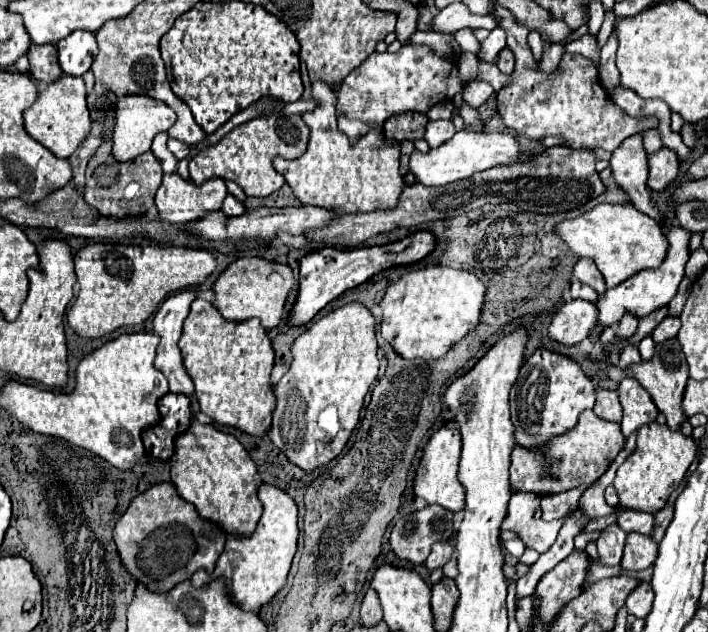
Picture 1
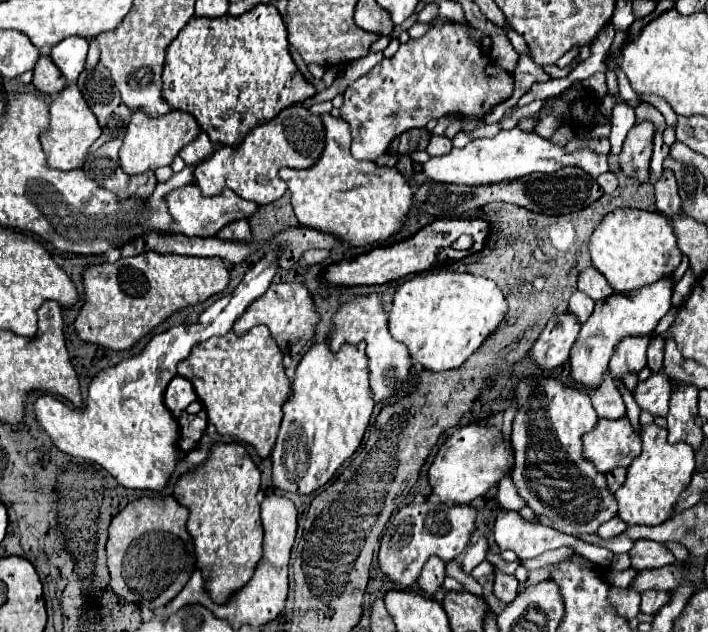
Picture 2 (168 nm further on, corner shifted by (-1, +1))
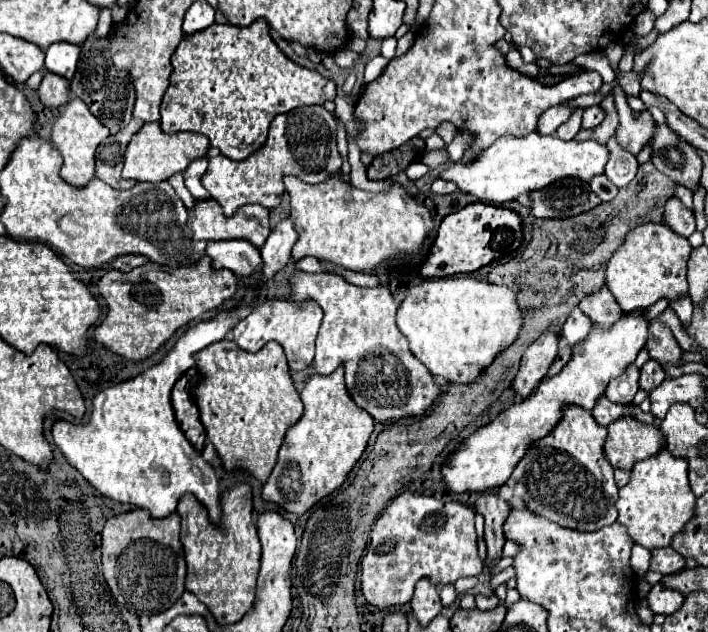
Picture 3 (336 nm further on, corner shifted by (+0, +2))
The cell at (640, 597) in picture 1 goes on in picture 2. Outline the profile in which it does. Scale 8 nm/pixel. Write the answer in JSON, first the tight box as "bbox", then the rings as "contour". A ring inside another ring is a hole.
{"bbox":[640,590,668,614],"contour":[[[658,590],[642,592],[640,612],[644,612],[644,614],[656,614],[660,610],[660,606],[664,606],[666,602],[668,602],[668,592],[658,592]]]}

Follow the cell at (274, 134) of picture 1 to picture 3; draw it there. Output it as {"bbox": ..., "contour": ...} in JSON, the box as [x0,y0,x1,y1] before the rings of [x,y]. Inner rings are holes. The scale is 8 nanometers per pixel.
{"bbox":[203,105,341,217],"contour":[[[321,105],[299,107],[275,117],[269,129],[267,143],[247,157],[245,161],[233,161],[225,155],[209,157],[209,167],[203,175],[203,187],[225,211],[225,217],[233,217],[239,207],[257,203],[273,209],[281,203],[283,177],[295,175],[305,183],[323,183],[341,169],[341,153],[337,151],[337,119]]]}

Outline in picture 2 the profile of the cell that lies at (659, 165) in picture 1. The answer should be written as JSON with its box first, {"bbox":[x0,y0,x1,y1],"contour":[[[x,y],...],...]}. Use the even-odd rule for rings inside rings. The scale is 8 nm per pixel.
{"bbox":[654,168,680,214],"contour":[[[666,168],[662,172],[662,176],[654,184],[654,194],[656,194],[656,208],[660,212],[680,214],[680,196],[678,196],[676,178]]]}

